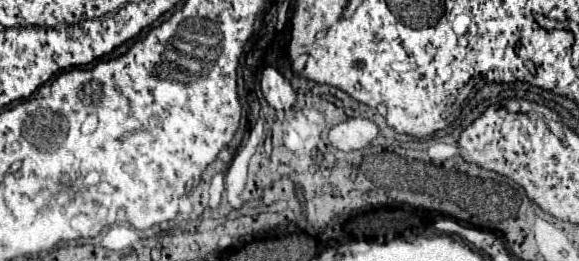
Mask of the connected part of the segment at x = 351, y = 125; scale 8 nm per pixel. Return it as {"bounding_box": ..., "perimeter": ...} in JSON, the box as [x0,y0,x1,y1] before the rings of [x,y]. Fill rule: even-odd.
{"bounding_box":[329,118,379,152],"perimeter":[[[351,118],[331,128],[329,140],[331,140],[331,146],[343,152],[349,152],[349,150],[365,148],[377,134],[379,134],[379,128],[371,120]]]}

